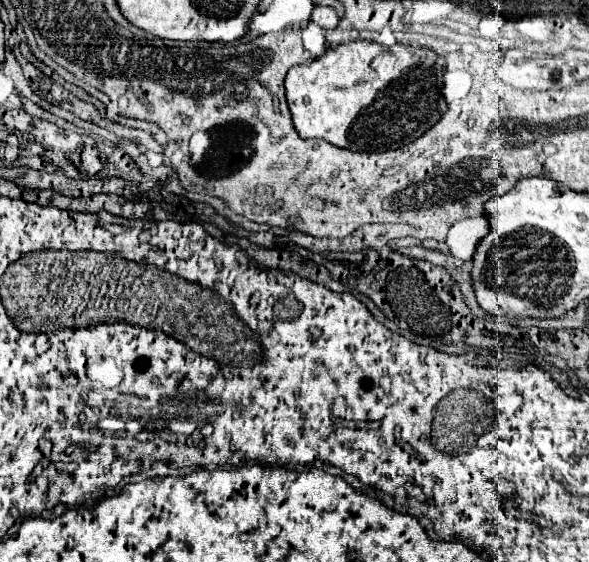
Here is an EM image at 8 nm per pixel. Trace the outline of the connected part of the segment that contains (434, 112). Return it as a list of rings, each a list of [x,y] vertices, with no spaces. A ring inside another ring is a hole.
[[[372,41],[344,43],[328,49],[308,65],[294,65],[286,75],[286,99],[300,137],[318,137],[332,145],[366,153],[400,149],[432,129],[448,109],[442,89],[444,65],[440,63],[440,57],[430,49],[408,47],[402,43],[392,47]]]

